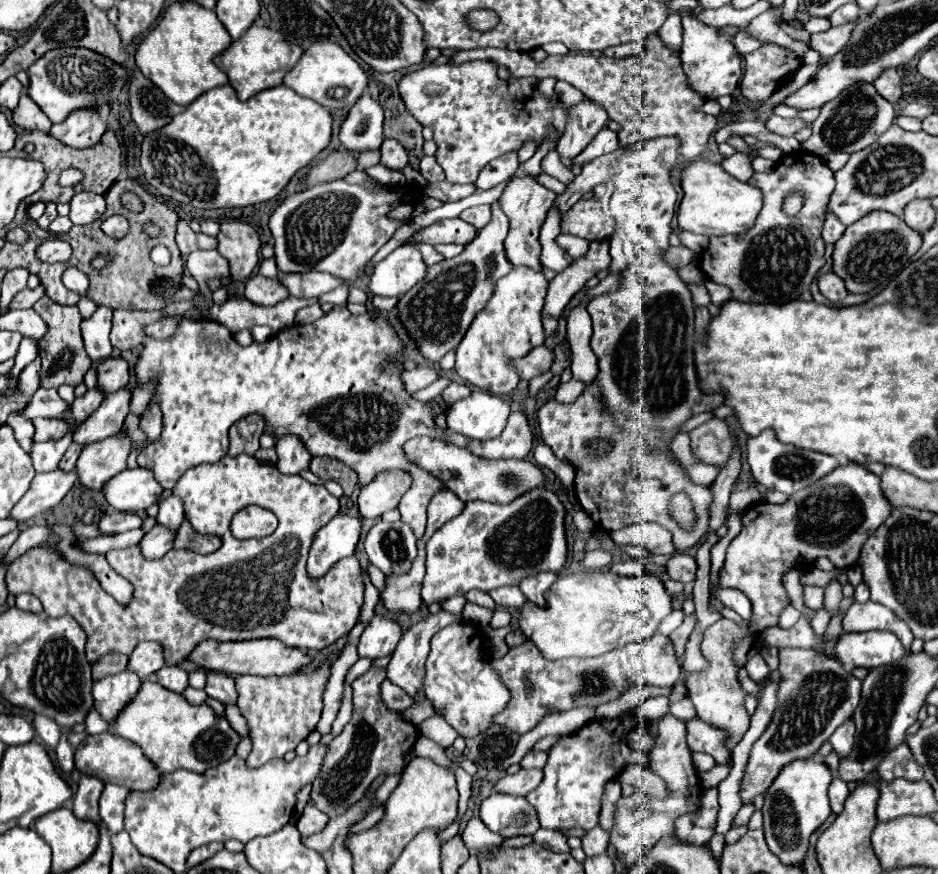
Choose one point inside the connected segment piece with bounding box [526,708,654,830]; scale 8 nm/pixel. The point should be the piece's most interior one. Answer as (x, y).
(579, 766)

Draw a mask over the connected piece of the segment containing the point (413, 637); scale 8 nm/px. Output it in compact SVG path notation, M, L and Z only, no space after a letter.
M448 612L428 614L416 626L412 626L402 640L398 642L392 660L388 664L388 680L400 686L410 698L416 698L418 692L424 690L424 674L426 674L426 658L430 652L432 636L452 622L458 622Z

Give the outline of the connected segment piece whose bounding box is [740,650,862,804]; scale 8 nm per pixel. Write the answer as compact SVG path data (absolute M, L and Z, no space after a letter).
M780 650L778 670L784 676L780 690L778 690L778 708L776 708L772 722L766 728L766 732L752 746L750 760L748 760L748 766L746 766L746 774L744 774L742 788L740 788L740 796L742 796L744 804L752 802L756 794L766 792L768 786L772 784L772 780L776 778L776 774L780 774L780 770L788 762L814 756L818 752L818 748L832 736L832 732L840 724L844 724L846 720L852 718L852 714L854 714L854 710L860 702L862 680L854 678L844 666L832 666L832 658L820 658L820 654L816 654L814 650Z

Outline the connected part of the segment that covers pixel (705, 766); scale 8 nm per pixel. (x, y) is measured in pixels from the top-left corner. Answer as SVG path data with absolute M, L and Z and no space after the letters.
M692 752L692 762L694 762L694 768L696 772L706 772L710 768L714 768L714 758L710 754L704 754L704 752Z

